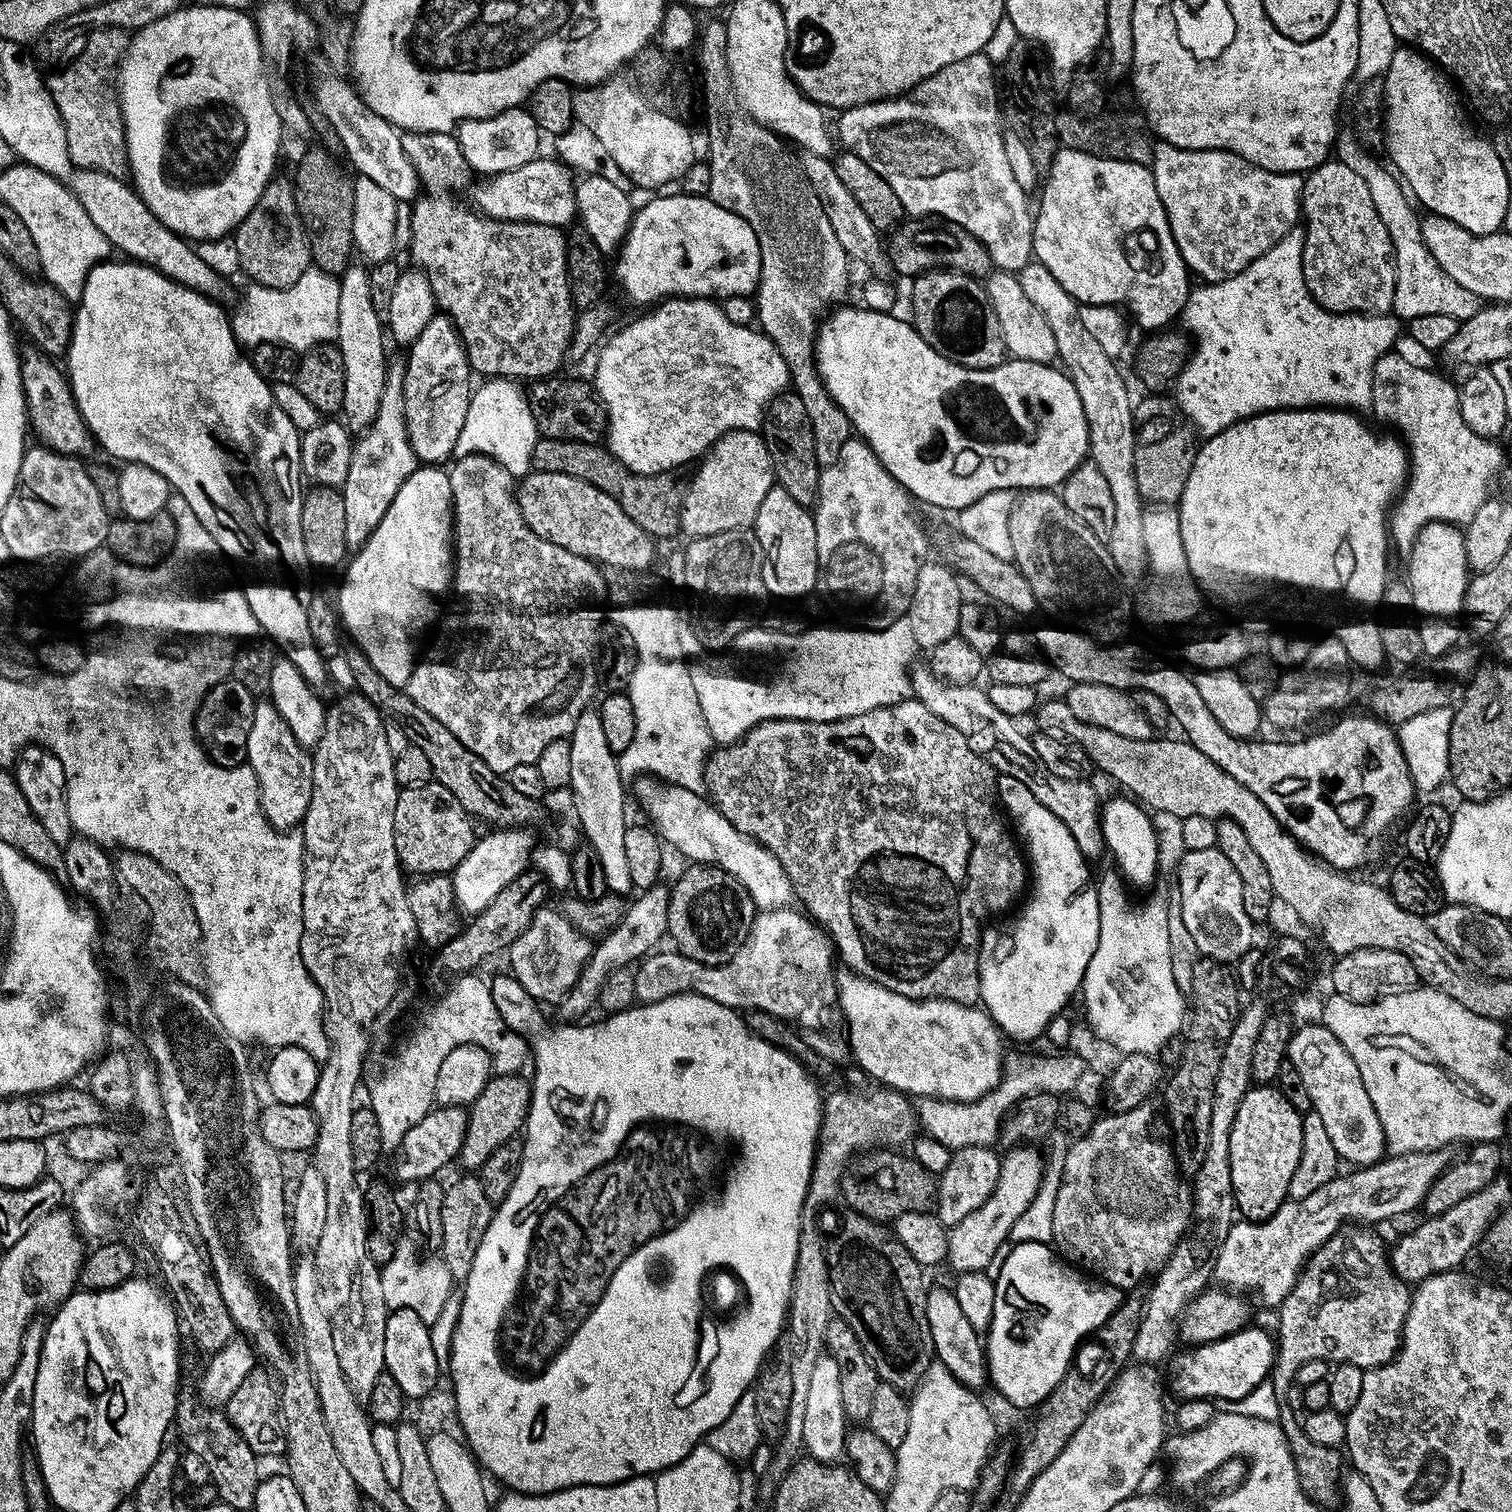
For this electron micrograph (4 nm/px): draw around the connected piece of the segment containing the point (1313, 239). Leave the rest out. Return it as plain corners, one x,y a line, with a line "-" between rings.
1329,158
1311,172
1303,177
1302,187
1300,189
1300,210
1302,213
1302,231
1304,233
1304,249
1300,257
1302,258
1302,274
1304,275
1304,284
1308,288
1308,293
1315,298
1320,307
1325,308
1327,312
1351,312
1353,314
1363,314
1366,316
1378,316
1392,312
1392,303
1394,302
1394,286
1396,285
1396,261
1392,255
1392,243
1390,234
1378,214
1374,210
1374,198
1370,198
1370,190
1366,187
1366,182
1355,170
1350,170
1346,162
1335,158

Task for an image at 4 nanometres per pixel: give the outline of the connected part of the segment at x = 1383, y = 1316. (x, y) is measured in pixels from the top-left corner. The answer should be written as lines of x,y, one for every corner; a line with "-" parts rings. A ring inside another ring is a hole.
1344,1226
1340,1230
1333,1234
1316,1252
1312,1253
1308,1257
1307,1263
1303,1267
1303,1271
1296,1280
1295,1286
1290,1290
1288,1296
1283,1302
1279,1304
1278,1313
1280,1313
1280,1325
1277,1326
1274,1343
1276,1346
1276,1362
1272,1366
1270,1373
1270,1379
1274,1386
1274,1394
1276,1395
1276,1402
1278,1402
1279,1416
1277,1418
1277,1424
1283,1431
1284,1437
1287,1439
1287,1446
1291,1452
1291,1456
1294,1458
1295,1469
1298,1472
1299,1485
1302,1486
1302,1490
1310,1499
1315,1501
1316,1504
1322,1508
1332,1506
1339,1503
1340,1500
1340,1486
1339,1480
1341,1479
1342,1473
1340,1474
1340,1456
1342,1460
1341,1451
1337,1448
1324,1447
1310,1440
1309,1436
1304,1433
1303,1423
1300,1419
1299,1411
1295,1410
1292,1406
1292,1388
1296,1384
1296,1375
1298,1374
1299,1368
1304,1364
1310,1362
1312,1359
1320,1359
1327,1362
1331,1362
1333,1365
1338,1364
1353,1364
1359,1368
1365,1370
1369,1368
1377,1368
1382,1366
1386,1362
1390,1362
1396,1357
1396,1352
1400,1348
1400,1332
1404,1328
1406,1322
1406,1314
1410,1310
1410,1302
1412,1301
1413,1289
1409,1287
1405,1281
1400,1280
1396,1277
1395,1272
1392,1271
1392,1261
1390,1259
1389,1249
1384,1248
1384,1244
1371,1232
1373,1230
1368,1226

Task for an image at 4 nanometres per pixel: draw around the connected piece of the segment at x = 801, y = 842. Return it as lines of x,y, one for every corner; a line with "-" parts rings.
906,698
889,708
875,708
866,714
854,714
841,720
762,721
748,729
736,743
717,747
711,753
706,769
706,792
717,810
739,832
757,840
778,858
792,882
795,895
804,903
803,911
823,926
851,971
906,998
939,998
975,1005
980,1000
980,927
987,916
1004,912
1016,899
1019,901
1020,891
1026,888
1026,860
1004,825
1006,816
998,803
997,769
988,765
979,754
967,744
958,729
932,714
919,700

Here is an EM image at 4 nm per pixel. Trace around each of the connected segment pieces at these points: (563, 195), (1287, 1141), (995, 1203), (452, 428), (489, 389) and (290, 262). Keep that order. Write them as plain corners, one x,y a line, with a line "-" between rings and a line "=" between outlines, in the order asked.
538,156
516,169
502,171
475,182
464,190
465,201
473,208
494,220
523,220
525,222
559,222
568,224
577,217
575,179
571,169
550,157
=
1253,1086
1242,1098
1234,1126
1230,1130
1230,1178
1239,1215
1245,1220
1262,1221
1275,1214
1289,1199
1290,1178
1304,1149
1304,1133
1279,1132
1276,1128
1296,1128
1302,1124
1302,1112
1295,1108
1276,1086
=
1017,1146
1003,1153
1000,1161
1001,1174
993,1193
982,1206
950,1228
946,1260
947,1263
952,1263
953,1273
980,1272
987,1269
987,1264
996,1255
999,1257
1002,1249
1009,1243
1011,1228
1016,1221
1033,1207
1042,1188
1040,1179
1044,1176
1044,1164
1040,1161
1039,1154
1030,1147
1032,1146
=
437,314
430,322
426,322
422,334
418,334
409,352
412,353
408,356
408,370
402,375
404,422
408,427
408,441
416,451
417,461
451,461
457,451
456,443
459,440
461,442
465,435
468,402
470,406
470,397
474,392
471,384
474,369
468,362
468,349
464,347
464,339
451,320
443,314
=
492,378
480,390
481,396
475,397
480,406
485,406
478,420
478,426
467,433
468,446
477,452
495,458
514,478
527,476
532,470
532,454
540,439
539,424
536,422
533,407
527,402
523,392
508,378
=
299,211
251,212
236,227
234,252
248,252
248,273
257,285
268,280
265,288
289,288
294,282
304,280
307,268
313,267
312,247
308,241
308,230

